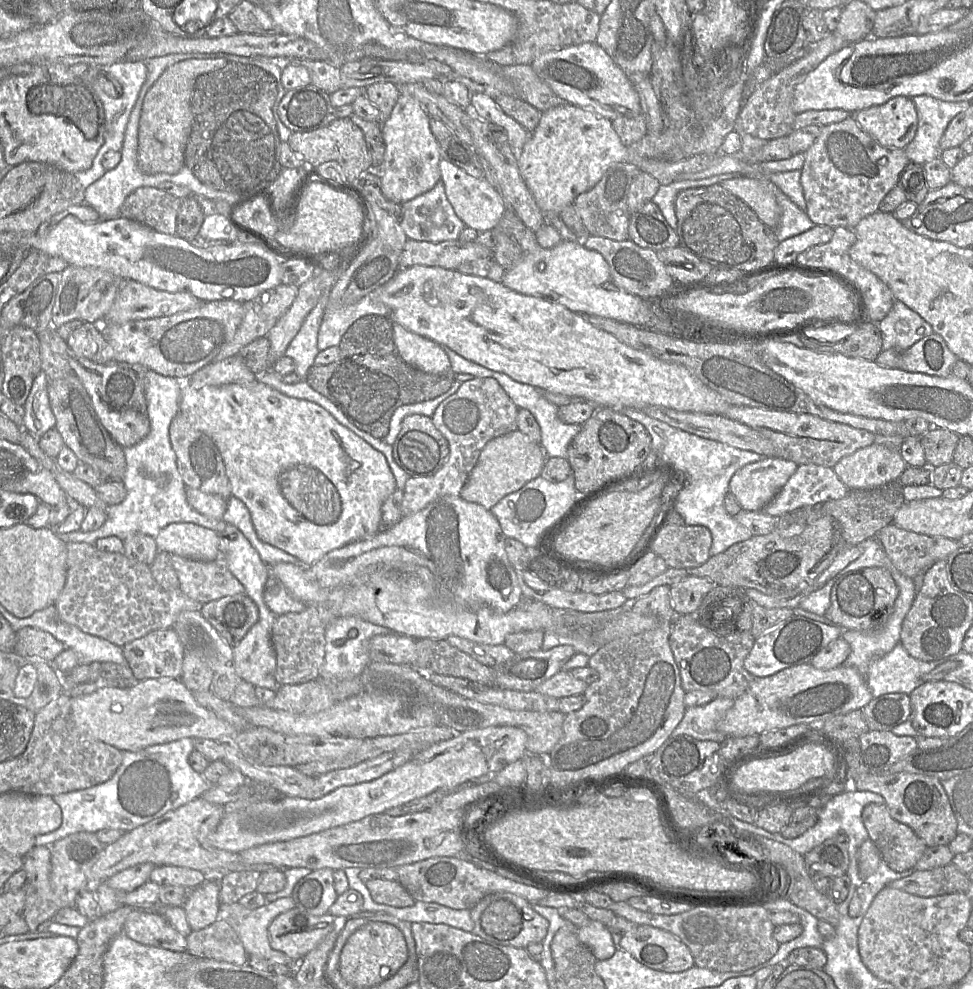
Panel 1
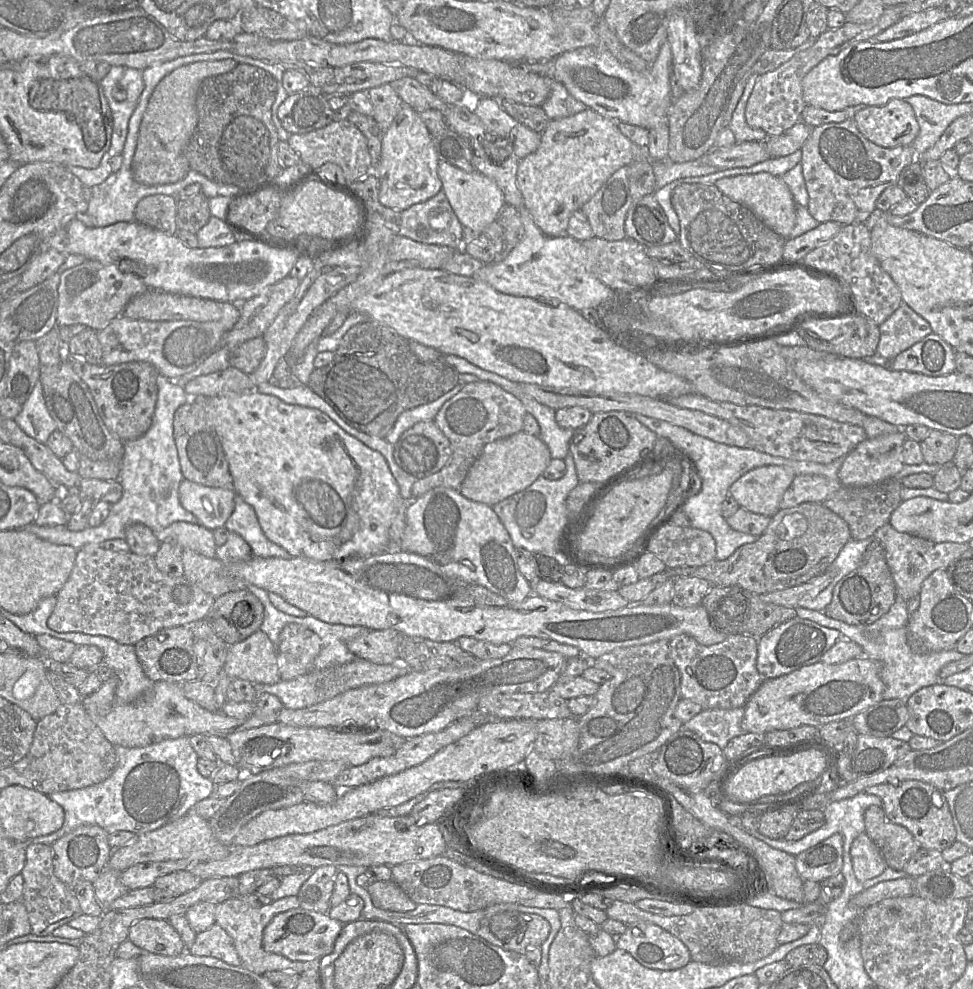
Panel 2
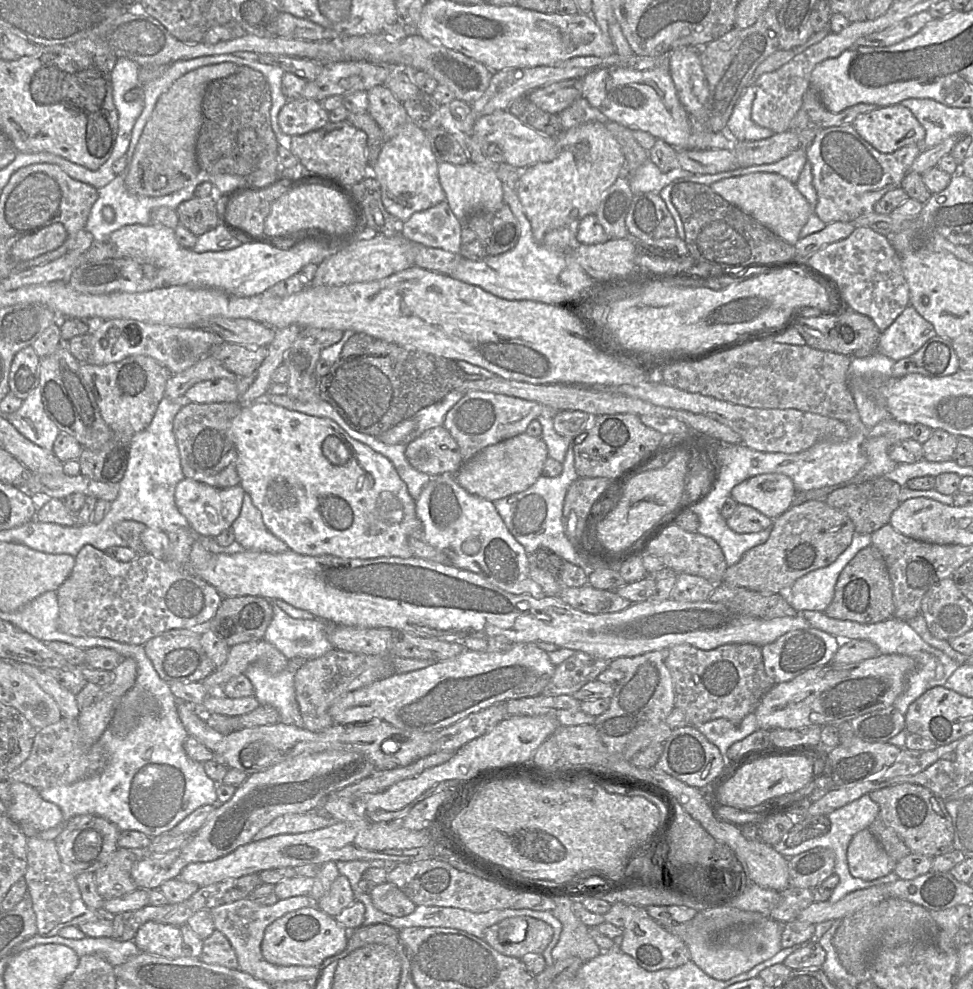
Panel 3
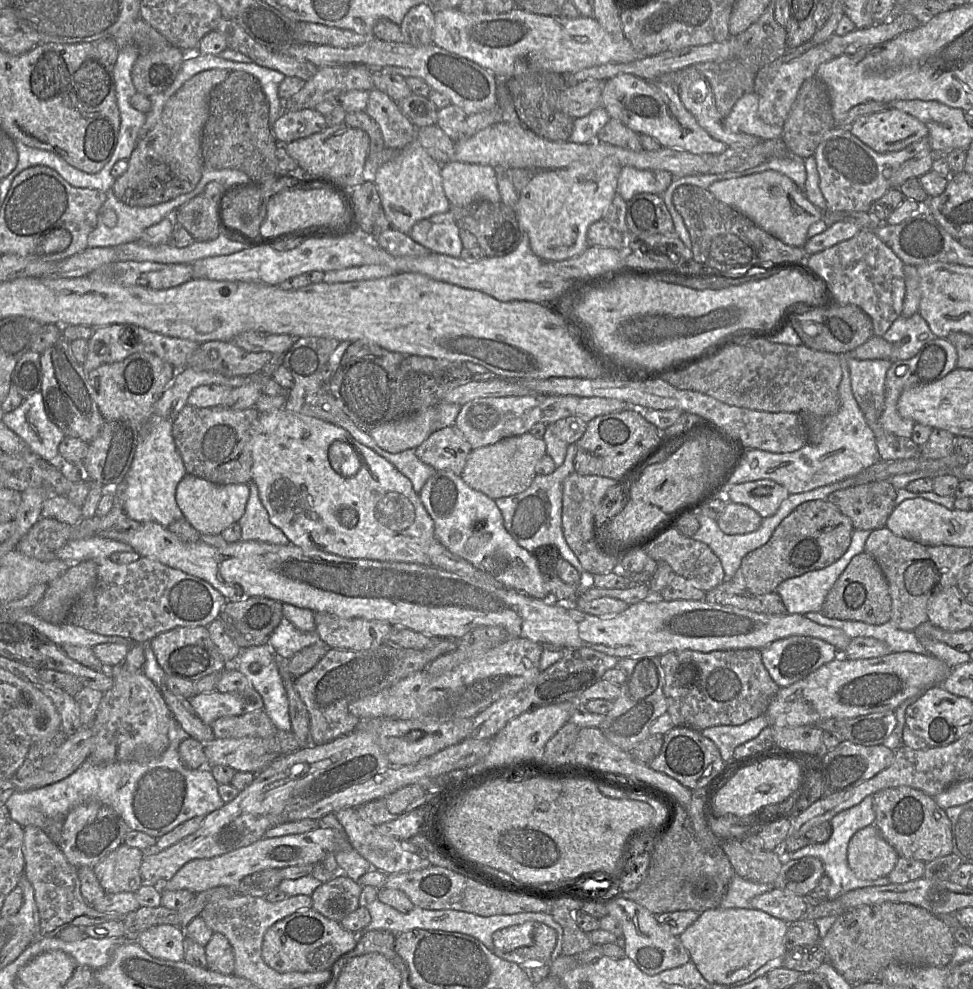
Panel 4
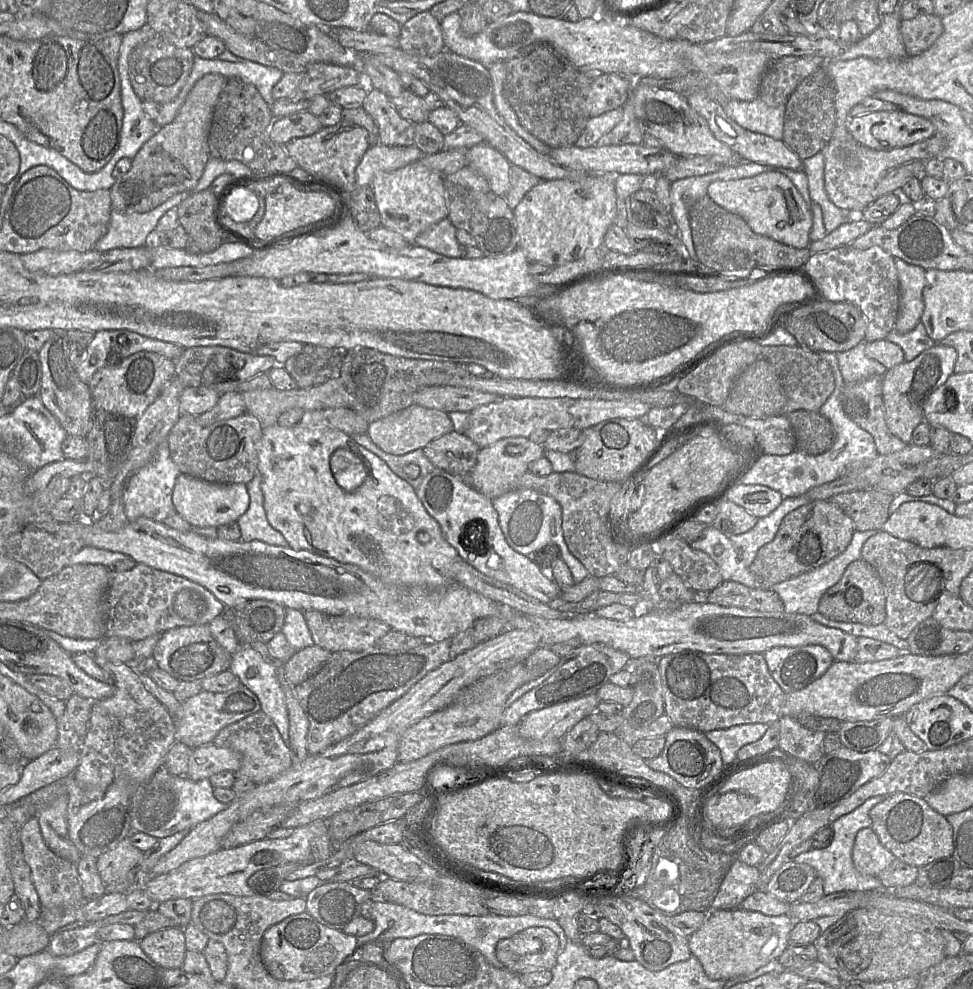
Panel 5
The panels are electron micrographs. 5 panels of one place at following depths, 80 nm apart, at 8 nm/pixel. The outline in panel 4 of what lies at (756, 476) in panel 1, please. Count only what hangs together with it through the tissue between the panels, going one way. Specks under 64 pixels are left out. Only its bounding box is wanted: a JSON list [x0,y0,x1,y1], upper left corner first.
[728,479,789,518]

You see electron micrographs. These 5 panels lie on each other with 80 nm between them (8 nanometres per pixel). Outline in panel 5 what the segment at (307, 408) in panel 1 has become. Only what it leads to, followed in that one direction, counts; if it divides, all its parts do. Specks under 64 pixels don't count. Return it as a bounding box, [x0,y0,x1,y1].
[257,423,461,588]

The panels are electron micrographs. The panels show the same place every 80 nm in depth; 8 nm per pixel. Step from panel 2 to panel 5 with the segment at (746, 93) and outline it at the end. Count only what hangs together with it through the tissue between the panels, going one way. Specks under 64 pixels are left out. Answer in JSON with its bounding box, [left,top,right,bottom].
[723,97,786,140]

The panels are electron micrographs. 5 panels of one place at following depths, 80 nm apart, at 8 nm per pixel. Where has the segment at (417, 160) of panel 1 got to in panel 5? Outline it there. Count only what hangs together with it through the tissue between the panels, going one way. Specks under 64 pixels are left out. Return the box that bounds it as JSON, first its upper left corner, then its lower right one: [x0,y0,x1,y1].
[371,160,448,244]

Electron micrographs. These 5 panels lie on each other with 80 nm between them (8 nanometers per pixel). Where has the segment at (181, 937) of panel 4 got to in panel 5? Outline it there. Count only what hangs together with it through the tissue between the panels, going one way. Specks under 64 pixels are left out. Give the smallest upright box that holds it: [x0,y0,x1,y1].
[138,929,186,969]

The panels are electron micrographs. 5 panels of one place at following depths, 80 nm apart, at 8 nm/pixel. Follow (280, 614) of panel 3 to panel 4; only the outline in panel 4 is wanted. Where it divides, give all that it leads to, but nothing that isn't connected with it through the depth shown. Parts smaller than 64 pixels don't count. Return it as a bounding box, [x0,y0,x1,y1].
[267,617,323,660]

